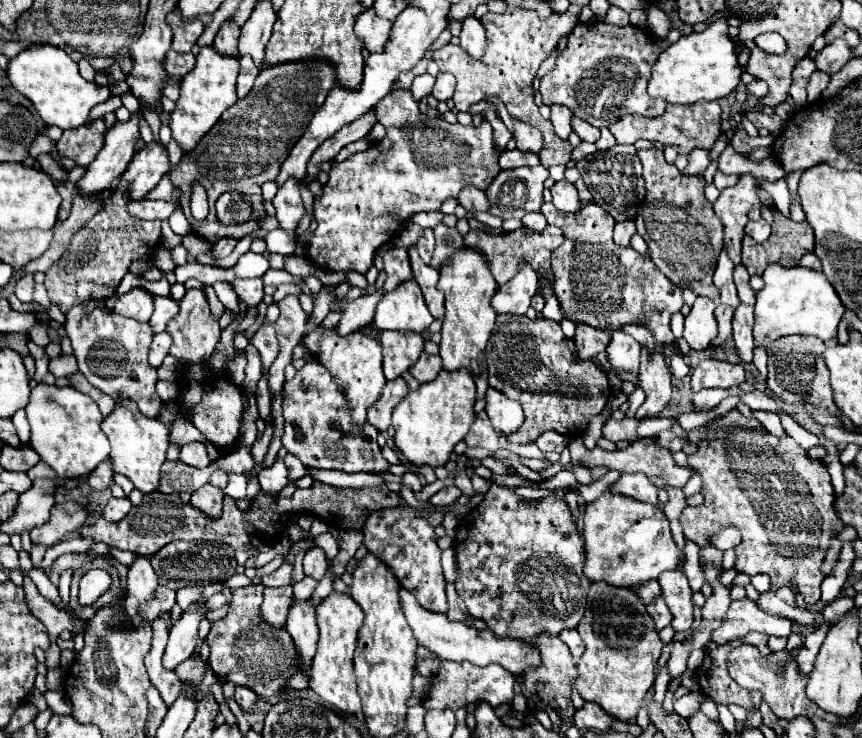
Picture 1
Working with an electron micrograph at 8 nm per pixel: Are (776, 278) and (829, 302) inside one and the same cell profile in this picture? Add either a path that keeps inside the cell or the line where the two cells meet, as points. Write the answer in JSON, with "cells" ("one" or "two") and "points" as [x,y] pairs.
{"cells":"one","points":[[806,286]]}

